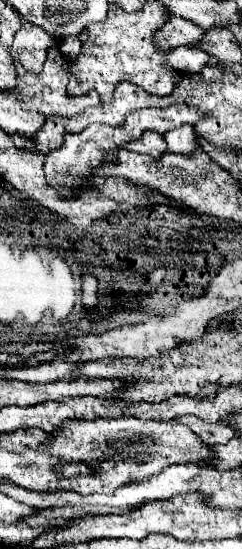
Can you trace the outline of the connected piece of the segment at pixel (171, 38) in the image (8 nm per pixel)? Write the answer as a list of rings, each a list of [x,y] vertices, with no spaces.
[[[171,17],[171,21],[155,33],[155,43],[159,49],[169,49],[169,47],[195,47],[203,39],[205,31],[197,27],[193,21],[187,21],[183,17]]]

